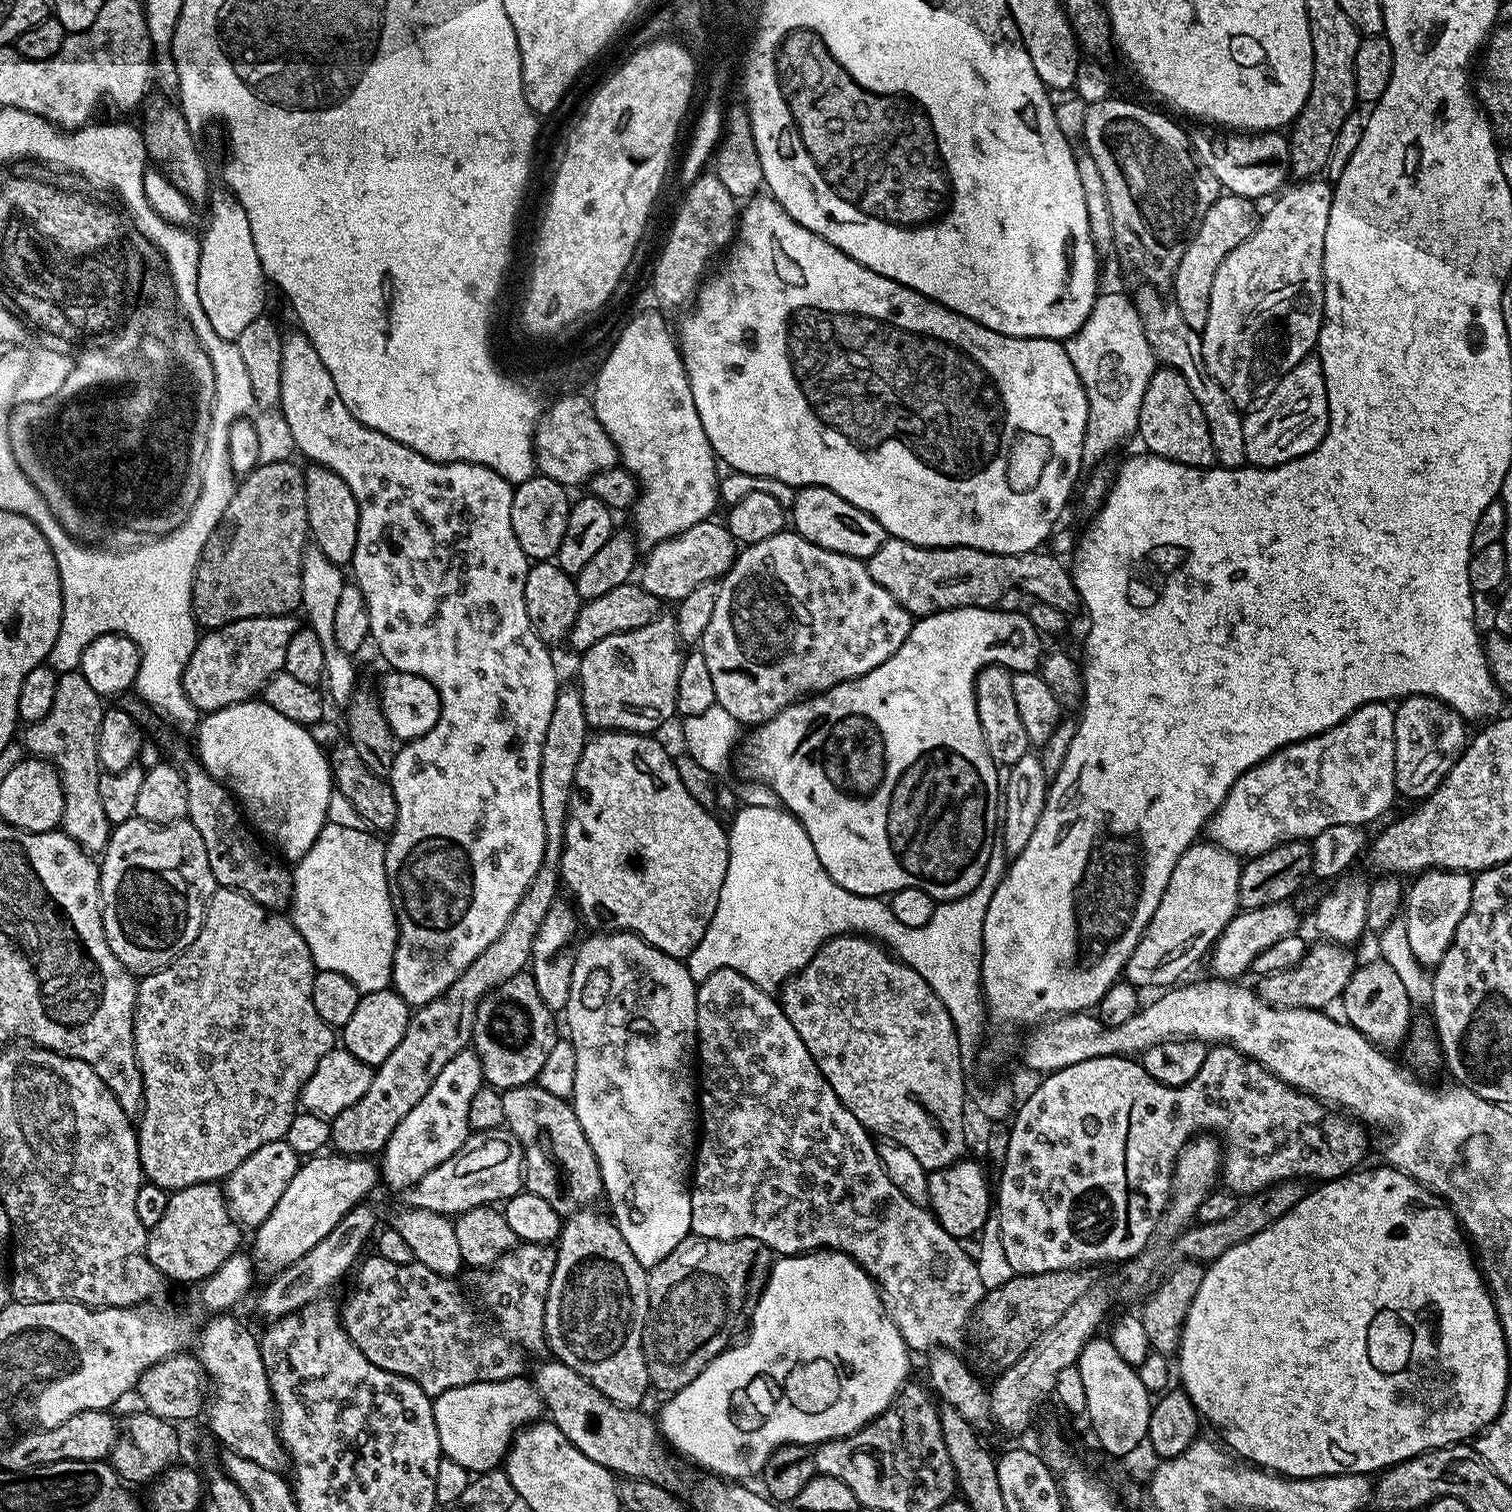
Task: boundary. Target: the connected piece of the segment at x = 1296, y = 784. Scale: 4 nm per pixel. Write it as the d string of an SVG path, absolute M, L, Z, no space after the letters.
M1388 702L1378 704L1367 704L1358 710L1354 710L1338 726L1326 730L1317 736L1311 736L1300 740L1297 744L1288 744L1277 750L1272 756L1267 756L1262 762L1258 762L1253 768L1248 768L1240 775L1239 784L1230 786L1230 794L1222 802L1222 806L1208 819L1206 825L1206 836L1219 848L1225 848L1241 858L1261 856L1266 850L1270 850L1273 844L1285 844L1291 840L1308 840L1318 835L1326 826L1335 824L1359 824L1368 826L1371 820L1376 820L1395 800L1398 800L1396 790L1396 775L1394 774L1394 718L1396 717L1393 705Z

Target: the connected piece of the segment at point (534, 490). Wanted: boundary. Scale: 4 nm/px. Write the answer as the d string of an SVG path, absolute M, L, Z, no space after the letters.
M539 474L515 485L510 506L510 526L514 526L514 538L518 538L518 546L522 546L529 561L551 561L558 546L562 546L562 534L566 534L566 518L570 507L568 492L565 485Z

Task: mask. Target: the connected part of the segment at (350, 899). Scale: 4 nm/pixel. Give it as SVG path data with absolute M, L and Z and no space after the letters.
M325 823L323 830L318 834L318 838L314 842L314 846L310 846L310 850L302 857L301 860L295 861L294 871L292 872L292 899L290 901L290 919L292 924L300 931L302 938L306 942L306 946L310 946L310 954L312 961L319 970L334 970L338 974L346 974L346 978L350 978L350 982L354 982L354 986L358 986L361 994L373 992L374 990L382 990L389 987L392 982L392 963L394 962L394 954L396 953L396 912L392 909L392 899L390 898L390 890L386 882L386 858L384 857L384 849L386 847L383 839L379 840L371 831L365 830L363 827L351 828L348 824L332 824Z

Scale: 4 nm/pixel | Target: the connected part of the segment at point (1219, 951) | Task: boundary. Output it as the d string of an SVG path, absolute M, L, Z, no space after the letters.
M1283 900L1270 906L1262 906L1251 910L1237 911L1236 916L1224 927L1222 934L1216 939L1214 947L1210 952L1210 961L1212 960L1213 977L1235 981L1245 971L1251 969L1254 958L1266 950L1266 946L1274 946L1278 938L1299 933L1300 912L1295 908L1295 903Z

